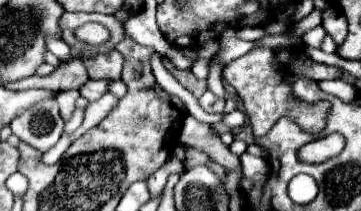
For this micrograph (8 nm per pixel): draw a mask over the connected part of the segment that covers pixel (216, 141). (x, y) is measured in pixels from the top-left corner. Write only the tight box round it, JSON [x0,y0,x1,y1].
[180,115,240,171]

